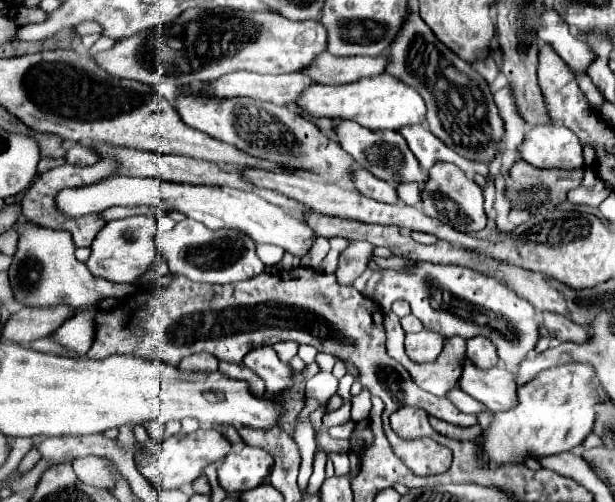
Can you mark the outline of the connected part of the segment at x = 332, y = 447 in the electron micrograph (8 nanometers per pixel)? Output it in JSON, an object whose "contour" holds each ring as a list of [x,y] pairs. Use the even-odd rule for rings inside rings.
{"contour":[[[321,431],[317,435],[317,441],[321,443],[321,447],[325,449],[327,455],[331,453],[351,453],[351,445],[349,445],[349,439],[333,439],[327,431]]]}

